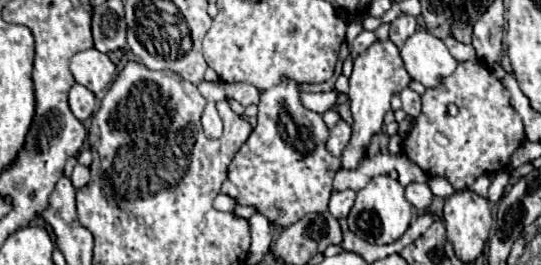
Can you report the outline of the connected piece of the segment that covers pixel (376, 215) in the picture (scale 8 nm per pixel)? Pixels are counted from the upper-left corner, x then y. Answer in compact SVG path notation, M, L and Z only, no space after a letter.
M375 176L357 192L357 200L347 216L349 230L369 244L389 244L397 240L411 222L411 204L405 200L405 188L391 176Z

